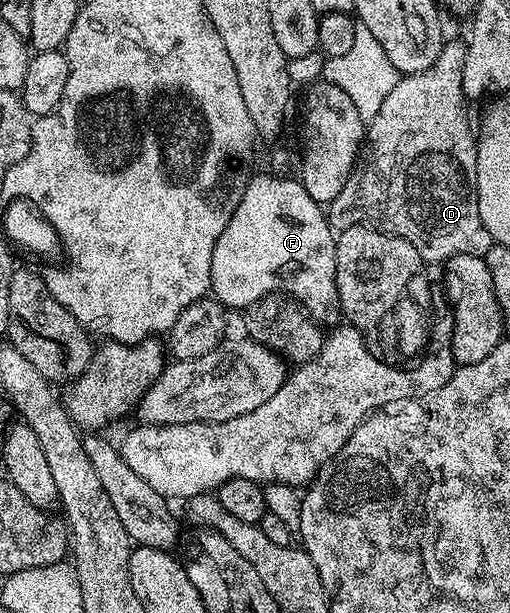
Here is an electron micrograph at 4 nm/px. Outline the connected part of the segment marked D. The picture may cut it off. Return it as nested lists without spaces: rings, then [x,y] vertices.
[[[451,39],[444,43],[432,69],[406,74],[393,89],[380,111],[366,125],[364,141],[347,183],[327,206],[328,222],[334,231],[372,225],[408,240],[424,263],[446,263],[457,255],[485,256],[493,244],[477,208],[477,136],[471,128],[469,99],[464,95],[466,43]]]

